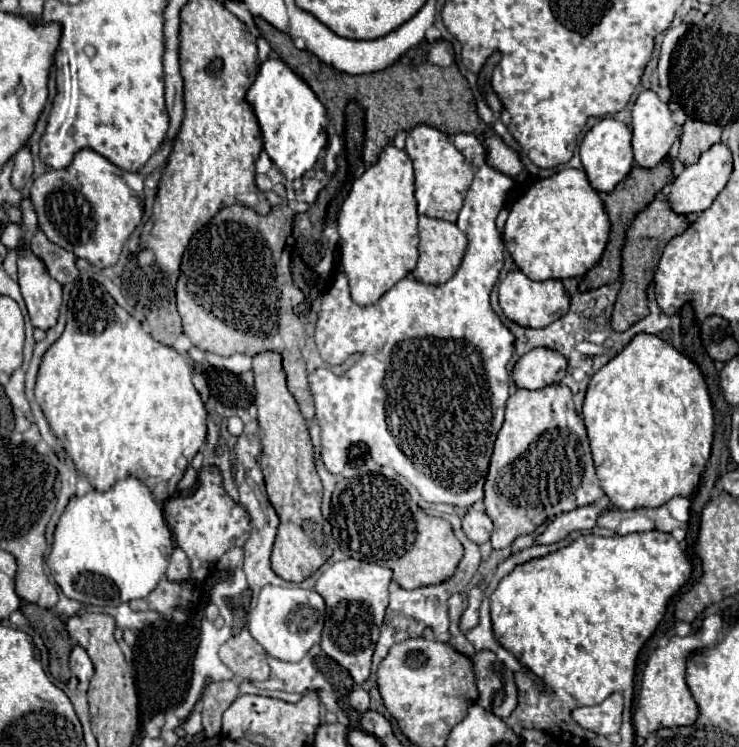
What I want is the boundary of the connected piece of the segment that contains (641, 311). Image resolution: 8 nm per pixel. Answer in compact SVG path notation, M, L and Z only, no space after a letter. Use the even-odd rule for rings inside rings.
M653 200L629 226L627 242L623 248L623 268L621 268L623 284L621 284L621 290L619 290L619 296L615 302L615 310L613 310L613 318L611 318L611 326L617 332L625 332L631 324L635 324L637 320L641 320L649 314L649 308L645 302L645 290L649 288L649 284L653 280L661 252L663 252L665 244L673 236L683 234L687 230L687 226L689 226L687 218L673 212L665 200Z

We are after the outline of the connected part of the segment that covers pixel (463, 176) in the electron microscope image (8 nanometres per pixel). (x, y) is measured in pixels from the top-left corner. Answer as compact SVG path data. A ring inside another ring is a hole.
M419 124L409 132L405 152L411 156L415 166L415 198L419 214L455 222L463 206L465 192L469 190L469 184L473 180L473 166L451 144L447 134L425 124Z

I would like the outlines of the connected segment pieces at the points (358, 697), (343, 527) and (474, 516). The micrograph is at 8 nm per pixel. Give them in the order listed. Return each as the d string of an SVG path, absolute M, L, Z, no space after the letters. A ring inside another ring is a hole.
M355 686L349 694L349 704L351 704L351 708L355 708L359 712L367 712L369 710L369 694L361 686Z
M369 474L363 478L355 476L349 480L345 478L345 480L337 482L337 488L333 492L331 516L329 516L329 522L333 526L333 536L343 554L357 558L357 560L365 560L365 562L373 562L373 564L391 568L395 582L399 586L403 586L405 590L441 584L441 582L449 580L453 576L459 560L463 558L463 546L457 540L457 536L453 534L451 524L443 518L425 514L419 506L411 508L409 500L411 500L409 492L397 480L385 478L383 474Z
M469 508L463 516L463 530L469 540L473 540L475 544L483 544L493 532L493 522L485 512L475 512L473 508Z

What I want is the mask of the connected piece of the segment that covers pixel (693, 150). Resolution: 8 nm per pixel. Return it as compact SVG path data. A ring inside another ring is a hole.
M689 120L683 124L679 160L689 166L699 160L699 156L721 140L721 126L705 124L703 120Z

